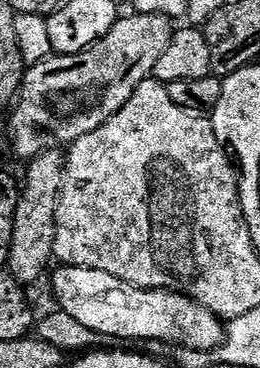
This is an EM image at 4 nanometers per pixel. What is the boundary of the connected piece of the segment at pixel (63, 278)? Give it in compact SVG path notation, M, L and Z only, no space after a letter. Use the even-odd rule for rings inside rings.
M58 265L56 269L52 271L52 274L54 273L53 294L57 297L56 305L59 310L67 313L72 319L79 320L84 327L91 328L94 332L113 336L116 340L123 340L123 338L133 338L137 342L157 340L197 350L213 350L226 339L226 327L222 319L216 318L211 311L203 308L203 304L191 300L178 290L144 290L127 284L115 276L107 276L107 272L78 266Z

